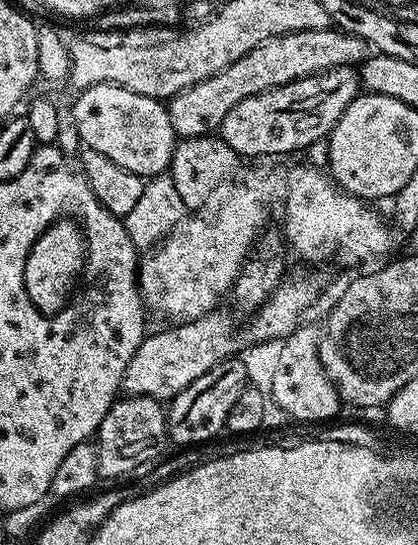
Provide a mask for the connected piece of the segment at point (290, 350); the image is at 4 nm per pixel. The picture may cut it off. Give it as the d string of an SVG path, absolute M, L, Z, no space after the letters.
M301 324L279 343L280 351L276 354L276 367L272 370L271 401L278 410L283 410L289 419L297 418L300 422L327 423L342 407L342 399L320 359L321 327Z

